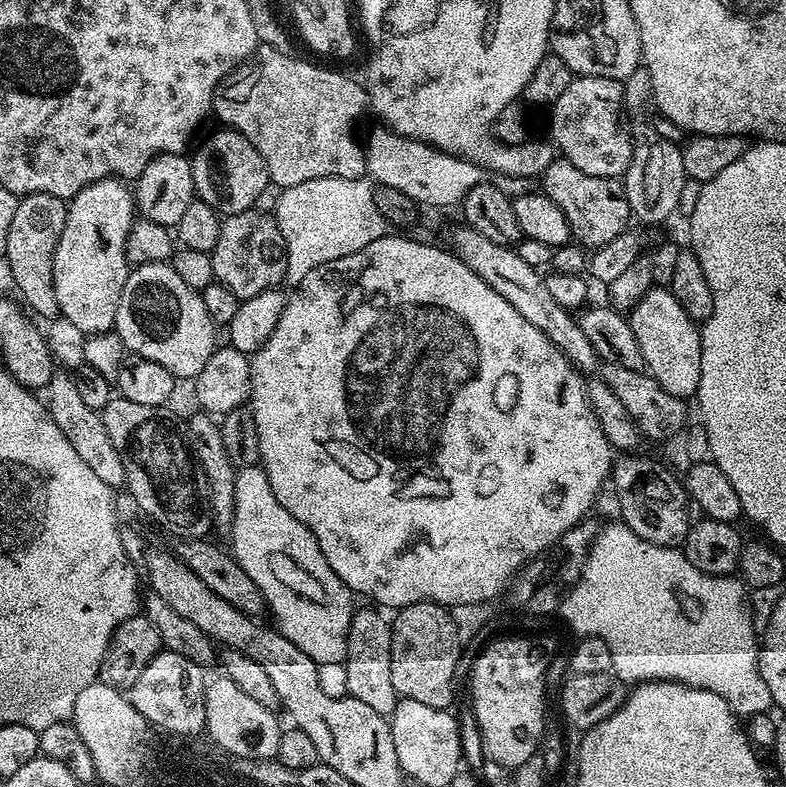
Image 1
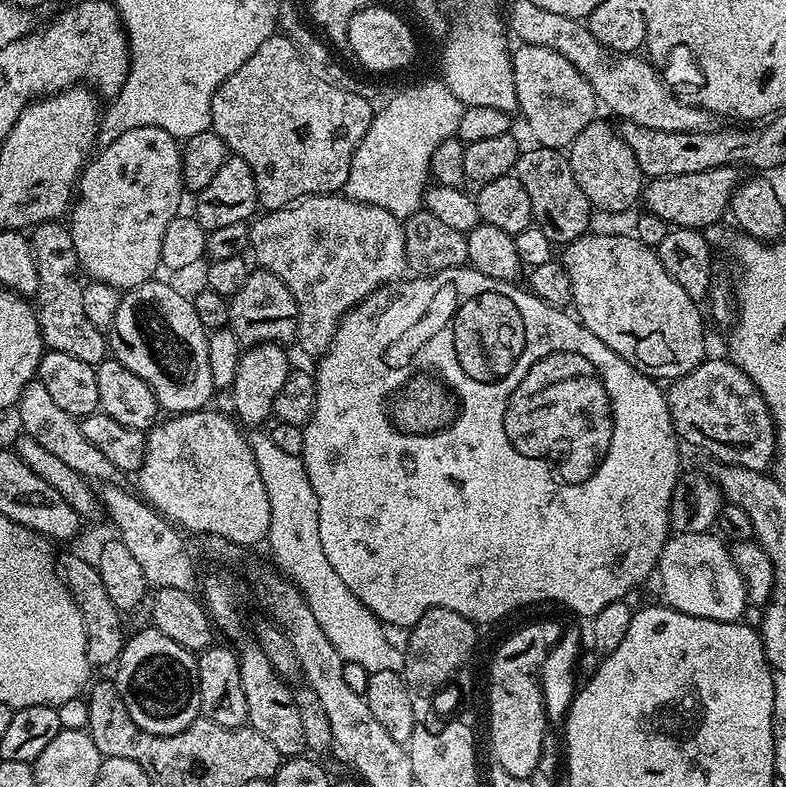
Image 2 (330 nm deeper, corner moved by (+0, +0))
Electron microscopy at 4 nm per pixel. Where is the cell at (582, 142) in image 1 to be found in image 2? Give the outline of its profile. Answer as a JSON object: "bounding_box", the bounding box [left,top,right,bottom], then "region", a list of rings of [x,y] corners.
{"bounding_box":[566,118,646,212],"region":[[[603,118],[591,120],[574,138],[566,152],[570,162],[570,170],[593,209],[604,212],[624,212],[632,208],[642,196],[646,177],[640,171],[638,158],[630,151],[630,146],[621,138],[615,127],[611,128]]]}

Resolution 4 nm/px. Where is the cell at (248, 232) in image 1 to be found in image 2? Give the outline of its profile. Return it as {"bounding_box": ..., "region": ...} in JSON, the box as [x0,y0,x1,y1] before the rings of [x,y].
{"bounding_box":[228,270,300,346],"region":[[[263,270],[249,271],[246,282],[242,282],[242,290],[238,290],[230,297],[228,309],[230,310],[228,323],[232,333],[239,338],[241,345],[279,344],[284,346],[287,345],[287,340],[290,342],[296,340],[296,332],[300,329],[298,306],[294,302],[294,294],[290,294],[290,290],[286,286],[286,282],[282,282],[282,278],[278,278],[274,274]]]}

